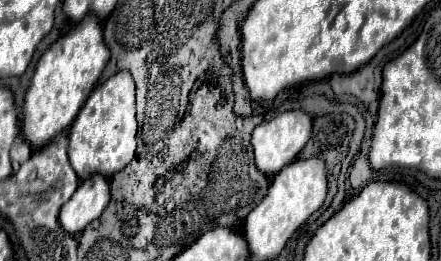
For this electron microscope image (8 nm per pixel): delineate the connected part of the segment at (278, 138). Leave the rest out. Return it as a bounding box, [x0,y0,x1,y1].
[251,109,311,175]

